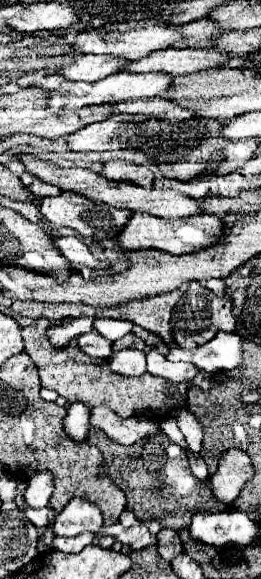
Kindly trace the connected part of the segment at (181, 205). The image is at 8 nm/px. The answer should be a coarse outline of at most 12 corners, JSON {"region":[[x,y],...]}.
{"region":[[19,156],[37,178],[113,208],[159,218],[195,216],[177,190],[111,182],[85,168]]}

